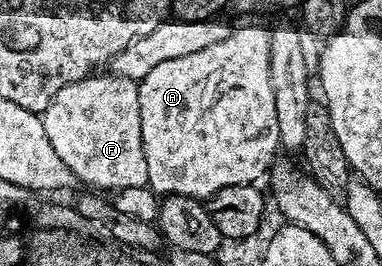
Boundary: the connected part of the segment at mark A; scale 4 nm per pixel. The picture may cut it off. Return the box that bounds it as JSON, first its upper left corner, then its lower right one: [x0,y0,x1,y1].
[138,25,280,199]

